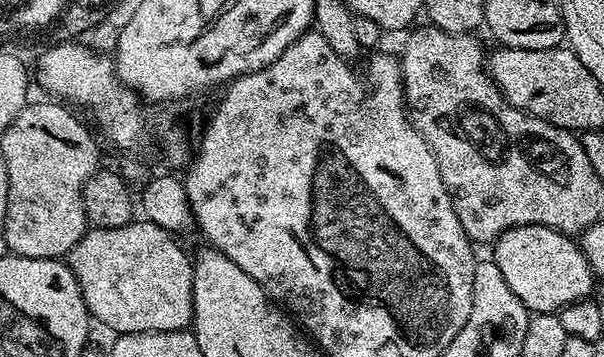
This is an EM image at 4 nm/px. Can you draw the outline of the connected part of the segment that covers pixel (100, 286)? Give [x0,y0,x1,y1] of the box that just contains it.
[67,220,193,335]

